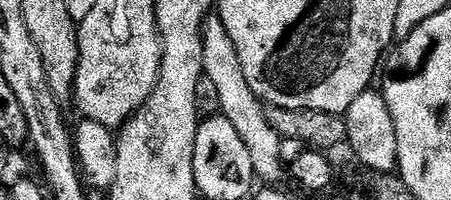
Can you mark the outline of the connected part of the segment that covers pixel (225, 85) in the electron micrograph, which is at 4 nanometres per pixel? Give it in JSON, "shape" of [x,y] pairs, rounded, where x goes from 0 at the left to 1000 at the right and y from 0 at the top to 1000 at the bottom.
{"shape":[[[463,80],[452,110],[448,150],[452,195],[452,380],[472,405],[475,440],[483,455],[483,495],[492,515],[488,560],[512,625],[519,655],[545,715],[545,755],[554,755],[554,815],[563,835],[570,890],[585,915],[612,915],[621,880],[632,880],[634,820],[619,775],[619,735],[625,690],[608,635],[599,635],[594,545],[574,485],[563,475],[554,415],[545,415],[545,375],[537,355],[537,295],[528,295],[528,255],[519,235],[519,195],[501,155],[501,135],[488,110],[486,80]]]}

